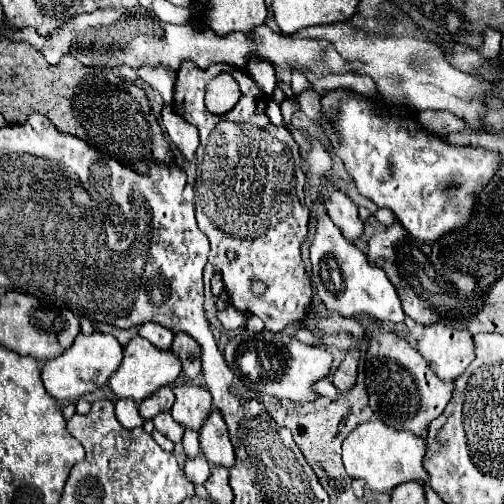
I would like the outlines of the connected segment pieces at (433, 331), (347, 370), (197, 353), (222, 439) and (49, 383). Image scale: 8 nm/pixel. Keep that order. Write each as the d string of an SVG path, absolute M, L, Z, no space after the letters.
M445 324L425 326L417 350L441 380L459 378L475 358L471 334L467 330L453 330Z
M345 358L341 362L341 366L335 370L333 384L339 388L339 392L347 392L347 388L351 388L355 384L357 366L359 366L359 358Z
M177 332L171 350L183 362L183 376L193 380L201 372L201 346L187 332Z
M213 408L207 420L203 422L199 430L199 442L207 462L211 462L213 466L231 468L235 464L235 450L229 440L227 424L217 408Z
M93 332L91 336L79 334L69 350L61 354L59 358L53 358L45 362L43 366L43 384L47 392L57 398L59 402L69 402L69 400L79 400L81 396L101 388L107 384L111 374L121 366L123 360L123 348L117 342L115 336L103 334L103 332Z

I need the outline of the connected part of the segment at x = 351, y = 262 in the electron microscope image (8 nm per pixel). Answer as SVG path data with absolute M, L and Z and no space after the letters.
M319 206L319 226L311 244L311 264L311 282L329 314L339 314L343 318L365 314L379 322L403 322L405 312L401 300L385 272L367 262L367 256L341 234L323 206Z

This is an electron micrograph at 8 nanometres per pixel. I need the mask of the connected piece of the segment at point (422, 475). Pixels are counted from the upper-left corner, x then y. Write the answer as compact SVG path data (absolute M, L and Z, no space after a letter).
M371 420L357 426L343 442L343 464L349 476L363 478L369 490L391 492L395 486L411 480L425 482L427 472L423 468L425 440L413 436L413 432L389 428L383 420Z

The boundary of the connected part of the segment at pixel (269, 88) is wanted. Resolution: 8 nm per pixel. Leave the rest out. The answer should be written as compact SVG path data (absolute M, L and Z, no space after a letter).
M249 60L249 64L245 66L245 72L257 82L261 92L265 92L267 96L273 94L277 78L275 78L275 68L269 66L267 60Z

